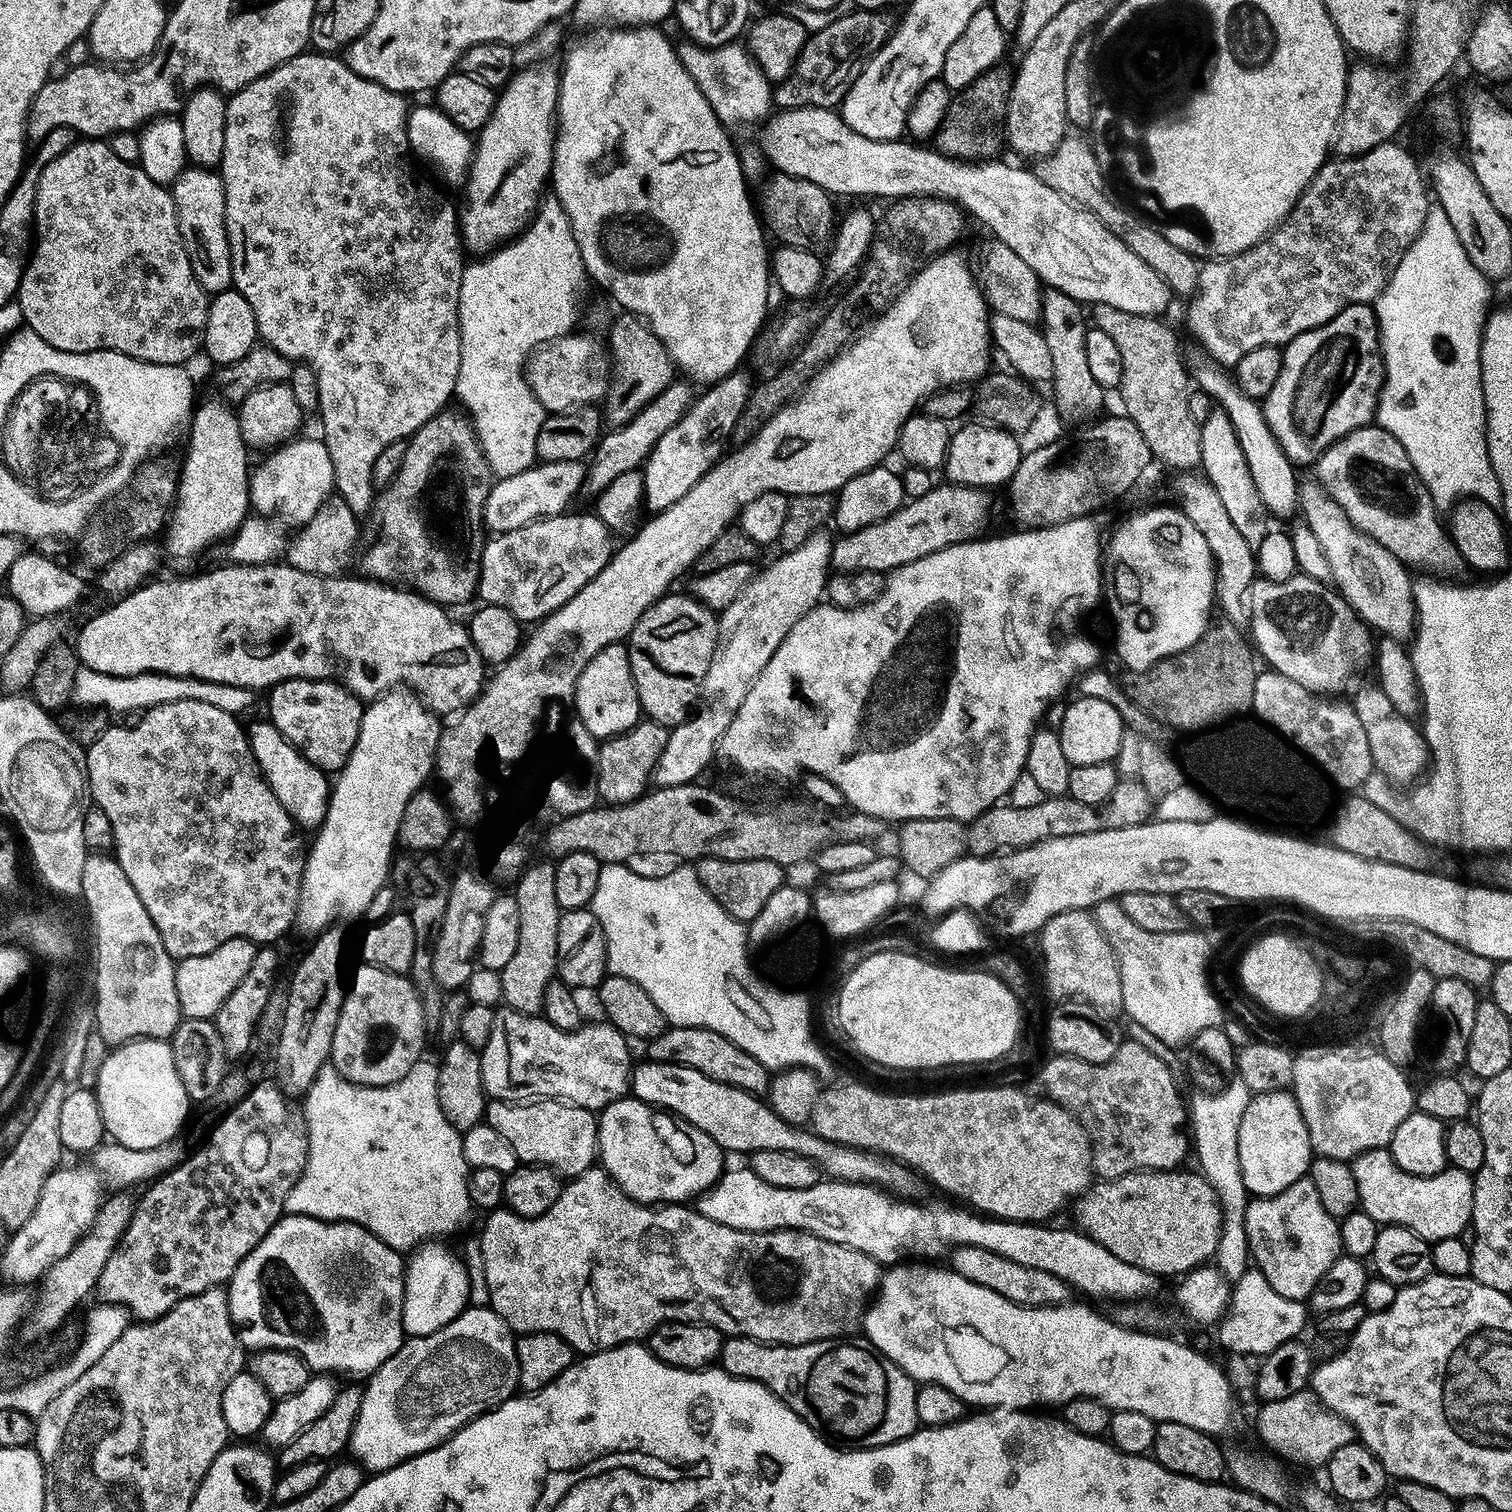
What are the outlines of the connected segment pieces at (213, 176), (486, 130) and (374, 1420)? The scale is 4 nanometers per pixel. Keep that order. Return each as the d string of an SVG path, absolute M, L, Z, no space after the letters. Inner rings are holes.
M185 167L170 188L176 209L180 233L194 270L194 278L205 292L215 294L232 288L232 259L230 242L226 238L226 194L219 171L210 168Z
M545 62L534 64L529 68L519 69L519 71L513 75L512 79L499 89L494 110L490 114L488 121L480 128L478 135L475 137L474 147L472 149L472 163L468 166L468 175L462 185L465 204L464 208L462 204L462 211L458 216L462 229L462 240L469 253L476 252L472 254L487 254L501 247L505 242L519 236L520 233L531 224L533 216L536 215L536 209L539 208L542 203L542 197L545 195L545 193L543 194L544 188L546 192L552 175L552 151L556 145L558 105L560 102L560 78L557 69L554 70L551 66L551 63Z
M483 1307L465 1308L458 1314L458 1318L434 1330L434 1334L405 1339L404 1345L378 1371L367 1377L363 1385L364 1397L347 1447L347 1451L352 1452L351 1459L365 1473L388 1472L403 1460L437 1448L441 1442L449 1440L459 1428L483 1412L491 1412L499 1404L504 1404L517 1395L520 1388L517 1337L507 1322L493 1312L491 1307Z

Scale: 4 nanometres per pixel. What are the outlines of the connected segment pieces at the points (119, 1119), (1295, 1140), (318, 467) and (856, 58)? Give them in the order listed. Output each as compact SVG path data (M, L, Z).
M131 1040L128 1044L113 1047L104 1059L94 1091L104 1119L105 1133L115 1143L139 1152L175 1141L176 1131L183 1126L190 1107L186 1086L182 1086L182 1078L178 1078L172 1045L168 1040Z
M1291 1091L1258 1092L1249 1099L1238 1126L1238 1162L1253 1197L1273 1196L1309 1175L1314 1153L1306 1122Z
M289 439L282 447L271 451L266 460L251 469L248 482L251 507L259 515L275 518L285 525L303 526L307 520L314 518L317 510L334 492L334 462L330 462L330 450L326 450L323 439L300 439Z
M851 10L813 31L802 46L792 73L772 89L772 102L777 109L830 108L844 103L846 94L862 74L870 57L892 35L894 20L884 10Z

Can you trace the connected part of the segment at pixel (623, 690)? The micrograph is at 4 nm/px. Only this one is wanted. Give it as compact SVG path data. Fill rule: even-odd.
M623 643L612 644L591 660L582 670L576 683L575 719L590 730L597 741L603 742L612 736L629 732L642 719L642 709L636 683L632 677L632 658Z

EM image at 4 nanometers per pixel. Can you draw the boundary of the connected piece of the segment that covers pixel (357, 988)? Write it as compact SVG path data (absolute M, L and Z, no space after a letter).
M364 964L353 976L351 973L350 983L344 993L338 1026L334 1030L330 1064L339 1076L352 1084L361 1084L363 1088L396 1084L422 1058L423 1052L420 1051L424 1048L424 1036L426 1037L426 1029L422 1002L407 975L387 972L385 968L376 968L373 964Z

